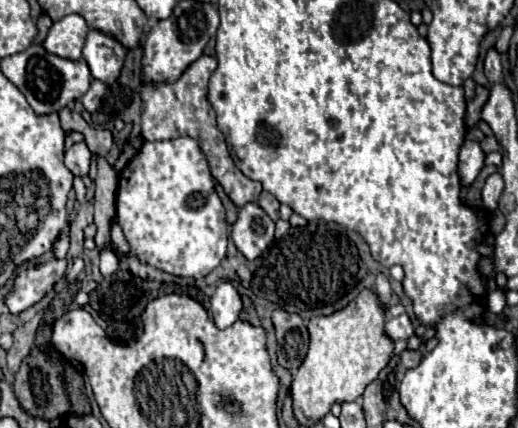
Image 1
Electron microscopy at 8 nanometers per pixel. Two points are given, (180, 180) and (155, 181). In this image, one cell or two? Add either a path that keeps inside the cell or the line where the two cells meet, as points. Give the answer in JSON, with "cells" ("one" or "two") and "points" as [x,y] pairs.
{"cells":"one","points":[[166,184]]}

